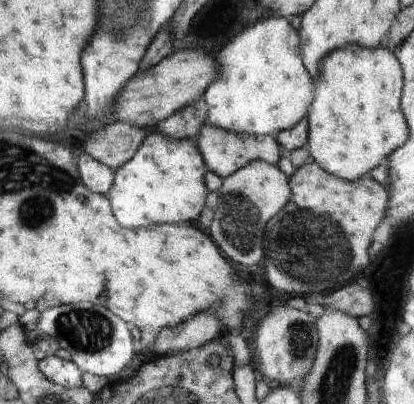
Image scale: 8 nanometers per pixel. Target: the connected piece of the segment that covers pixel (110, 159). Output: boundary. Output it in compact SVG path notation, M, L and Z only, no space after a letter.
M114 121L90 132L84 152L115 171L136 154L148 134L149 130Z

